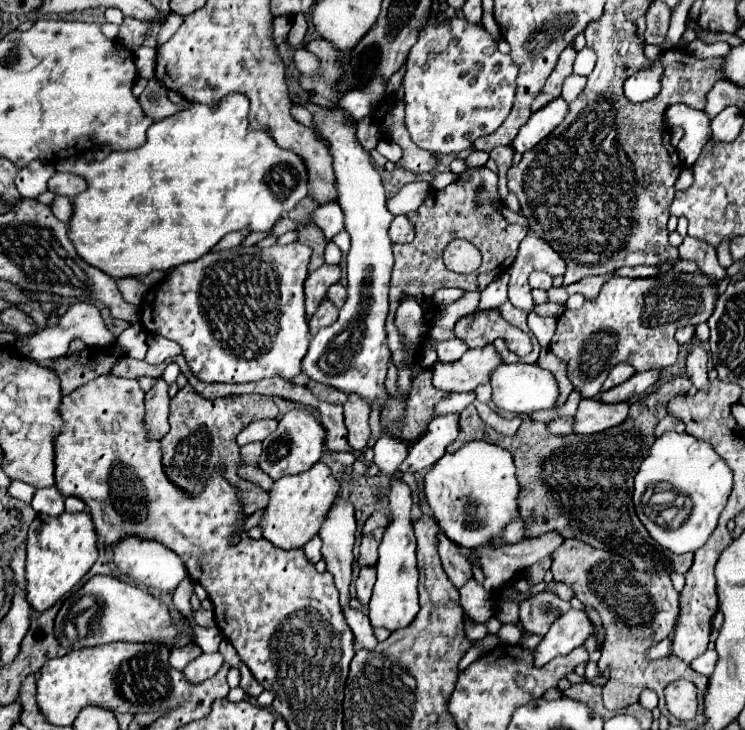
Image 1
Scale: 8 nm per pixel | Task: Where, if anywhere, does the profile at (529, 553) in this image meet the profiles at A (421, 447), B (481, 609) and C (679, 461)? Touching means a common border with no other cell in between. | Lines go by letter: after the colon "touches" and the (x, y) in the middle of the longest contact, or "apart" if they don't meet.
A: apart
B: touches (487, 590)
C: apart

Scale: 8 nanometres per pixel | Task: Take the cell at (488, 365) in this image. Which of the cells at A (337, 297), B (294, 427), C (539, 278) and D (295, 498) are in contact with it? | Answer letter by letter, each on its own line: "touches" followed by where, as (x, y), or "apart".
A: apart
B: apart
C: apart
D: apart

